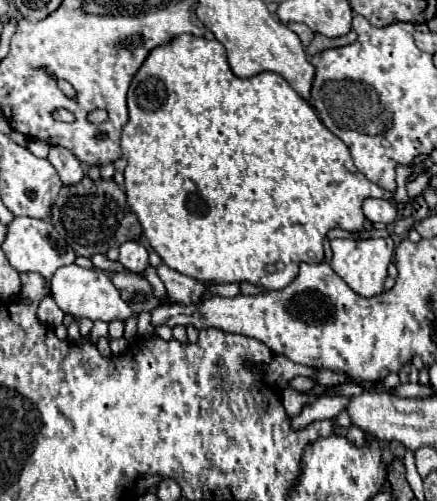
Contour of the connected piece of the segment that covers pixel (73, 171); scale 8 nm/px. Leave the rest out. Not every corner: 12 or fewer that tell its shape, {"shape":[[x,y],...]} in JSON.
{"shape":[[63,146],[49,150],[51,166],[65,186],[85,176],[81,162]]}

